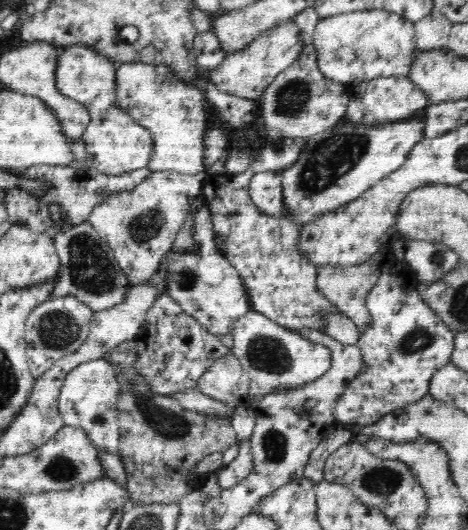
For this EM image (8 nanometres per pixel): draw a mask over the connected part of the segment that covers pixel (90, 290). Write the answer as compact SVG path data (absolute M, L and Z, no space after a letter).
M91 224L75 225L69 230L60 230L53 239L60 258L61 276L59 281L55 281L55 288L49 299L74 296L93 312L109 310L125 300L131 284L113 256L111 247L102 240Z

